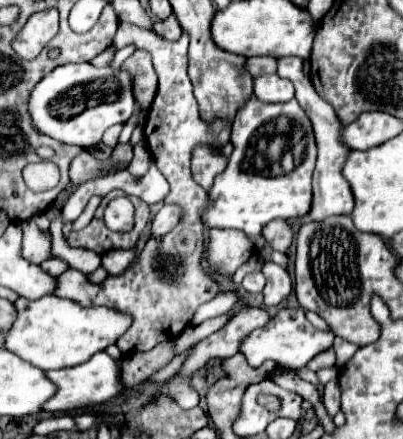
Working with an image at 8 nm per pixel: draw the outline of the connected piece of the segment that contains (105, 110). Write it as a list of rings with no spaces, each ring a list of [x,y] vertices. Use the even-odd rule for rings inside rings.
[[[90,62],[62,64],[46,74],[30,94],[30,114],[34,126],[64,144],[92,146],[102,140],[102,134],[114,126],[124,124],[136,108],[132,94],[132,76],[122,68],[96,68]]]

